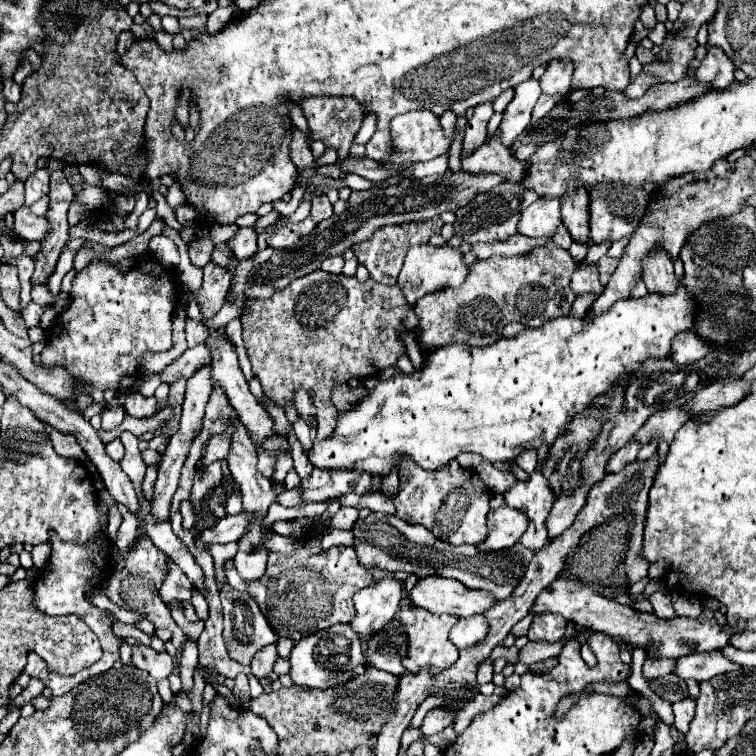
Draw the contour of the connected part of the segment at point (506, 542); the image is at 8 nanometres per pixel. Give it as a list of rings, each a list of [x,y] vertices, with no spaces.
[[[507,506],[489,510],[489,536],[477,548],[481,552],[497,552],[509,548],[521,540],[521,534],[527,530],[527,516],[519,510]]]

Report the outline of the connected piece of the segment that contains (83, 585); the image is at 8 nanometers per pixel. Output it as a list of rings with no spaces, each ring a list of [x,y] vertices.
[[[105,530],[99,532],[99,536],[93,536],[87,544],[69,544],[69,542],[63,542],[55,532],[49,534],[49,542],[51,542],[51,558],[49,558],[49,564],[37,574],[35,582],[33,582],[33,588],[35,588],[35,600],[33,605],[39,609],[39,612],[47,614],[47,616],[59,616],[59,614],[79,614],[87,624],[89,628],[95,633],[99,642],[103,655],[101,660],[95,662],[88,668],[85,668],[83,672],[79,672],[79,676],[57,676],[53,672],[45,672],[43,668],[43,658],[37,656],[37,654],[29,654],[29,662],[25,666],[25,672],[33,678],[39,678],[45,686],[51,688],[53,696],[63,696],[67,694],[75,684],[83,682],[85,678],[91,678],[95,674],[101,674],[101,672],[107,672],[113,667],[115,662],[120,660],[119,646],[121,646],[121,638],[113,634],[111,630],[111,620],[97,608],[93,606],[89,600],[87,600],[87,594],[93,590],[93,588],[99,588],[101,582],[107,578],[109,574],[109,568],[107,566],[97,566],[97,564],[109,564],[111,562],[111,540],[107,538]]]

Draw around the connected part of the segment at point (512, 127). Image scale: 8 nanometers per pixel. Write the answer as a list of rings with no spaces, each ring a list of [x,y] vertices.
[[[535,78],[525,80],[523,84],[519,84],[515,88],[515,96],[509,102],[509,106],[505,108],[503,122],[501,122],[501,138],[503,138],[505,146],[511,146],[515,136],[519,136],[519,132],[525,130],[539,96],[541,96],[539,80],[535,80]]]

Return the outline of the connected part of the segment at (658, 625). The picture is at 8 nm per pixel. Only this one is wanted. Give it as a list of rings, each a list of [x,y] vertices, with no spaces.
[[[563,576],[553,580],[535,598],[529,612],[531,614],[545,614],[545,612],[561,614],[565,620],[575,622],[581,628],[591,628],[595,632],[603,632],[603,634],[607,634],[619,642],[627,642],[631,646],[647,648],[649,644],[655,644],[657,646],[655,652],[659,658],[679,658],[679,656],[687,656],[687,654],[695,654],[695,652],[721,650],[723,646],[729,644],[729,638],[733,634],[743,632],[743,624],[735,624],[735,626],[731,626],[729,622],[719,624],[715,618],[705,618],[705,616],[697,616],[697,618],[675,616],[671,620],[663,620],[663,618],[657,618],[655,614],[637,612],[629,606],[623,606],[615,600],[609,600],[609,598],[597,594],[591,586],[587,586],[575,578],[563,578]]]

